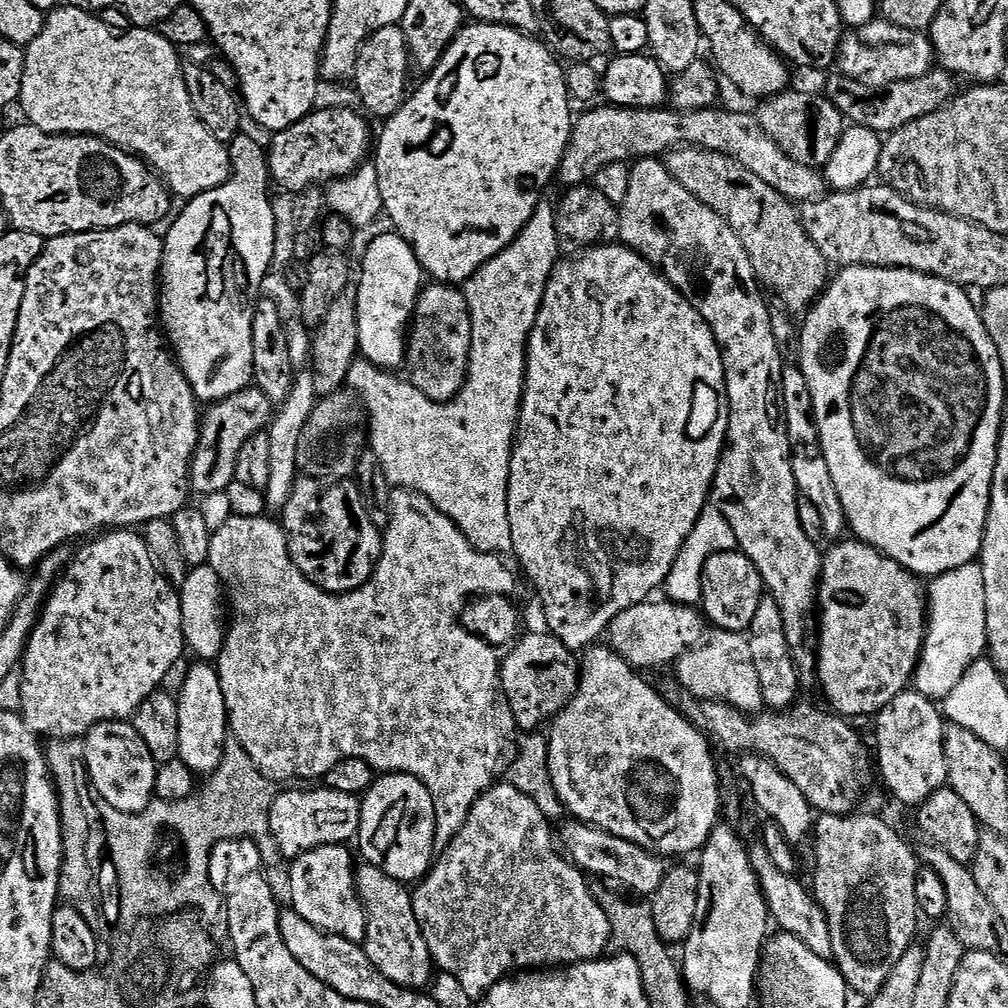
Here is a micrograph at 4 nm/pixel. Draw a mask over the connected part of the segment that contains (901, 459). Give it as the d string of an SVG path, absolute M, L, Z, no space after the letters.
M846 268L837 273L803 317L798 366L806 374L806 382L810 382L810 398L814 398L814 414L820 435L818 448L826 466L830 466L830 478L834 478L834 490L838 490L838 498L842 498L842 510L846 510L851 535L921 578L935 578L950 570L958 570L958 566L971 564L979 557L986 530L994 458L998 450L1000 425L1006 420L1006 377L998 350L984 325L981 309L972 305L968 297L971 295L959 284L939 280L925 272L911 272L909 268Z

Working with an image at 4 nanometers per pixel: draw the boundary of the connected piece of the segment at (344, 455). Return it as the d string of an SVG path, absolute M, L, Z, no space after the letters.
M341 390L317 399L316 408L302 426L302 435L298 438L298 469L307 479L321 482L355 477L360 457L369 444L368 418L359 396L351 390Z

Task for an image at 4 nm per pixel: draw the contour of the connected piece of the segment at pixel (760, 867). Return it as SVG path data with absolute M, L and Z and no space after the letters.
M760 842L751 845L750 855L756 876L760 880L760 889L764 892L768 903L769 917L774 921L775 927L779 931L794 934L794 938L798 938L803 944L810 946L810 950L814 950L814 954L818 954L818 958L832 960L830 926L826 922L826 914L820 903L816 901L815 895L805 885L804 889L795 875L788 875L778 870Z

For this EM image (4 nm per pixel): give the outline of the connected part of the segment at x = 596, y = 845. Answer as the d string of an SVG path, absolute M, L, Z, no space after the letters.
M575 818L569 819L564 826L565 828L561 832L559 829L558 832L559 847L563 855L589 877L596 876L592 878L599 878L613 885L621 884L616 886L621 889L629 888L630 891L637 892L632 894L640 898L655 896L662 886L666 865L664 866L665 861L657 853L649 852L647 848L638 846L634 842L626 842L626 838L618 838L606 830L595 828L593 824L583 824L581 820Z

